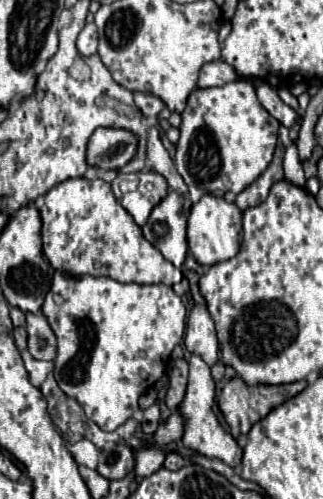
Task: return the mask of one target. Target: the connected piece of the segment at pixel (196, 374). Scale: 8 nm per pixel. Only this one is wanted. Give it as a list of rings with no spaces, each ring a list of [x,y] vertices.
[[[199,355],[189,357],[189,385],[187,385],[187,395],[183,403],[179,405],[179,411],[185,417],[185,435],[183,443],[195,453],[201,453],[205,457],[221,459],[229,467],[239,467],[243,459],[243,451],[239,449],[237,441],[219,425],[217,417],[213,415],[213,399],[215,399],[215,381],[211,377],[211,369]]]

